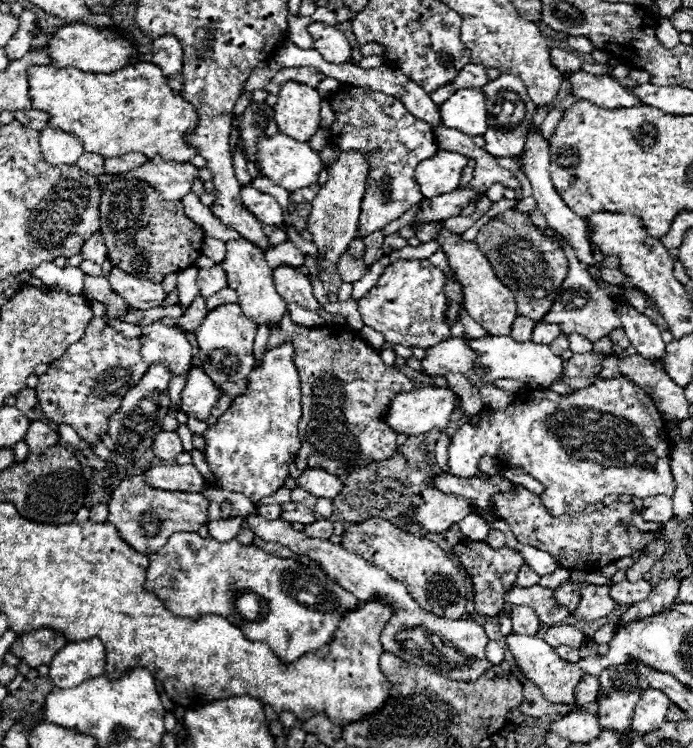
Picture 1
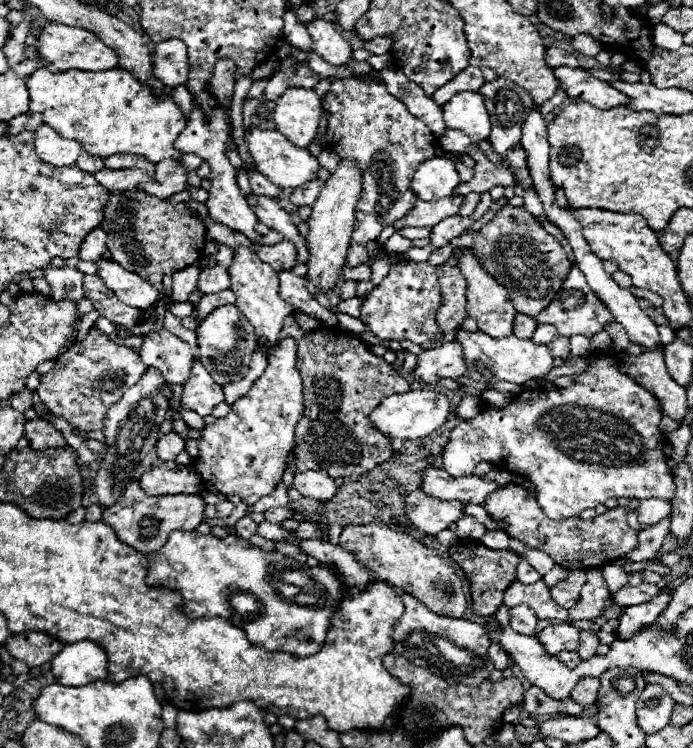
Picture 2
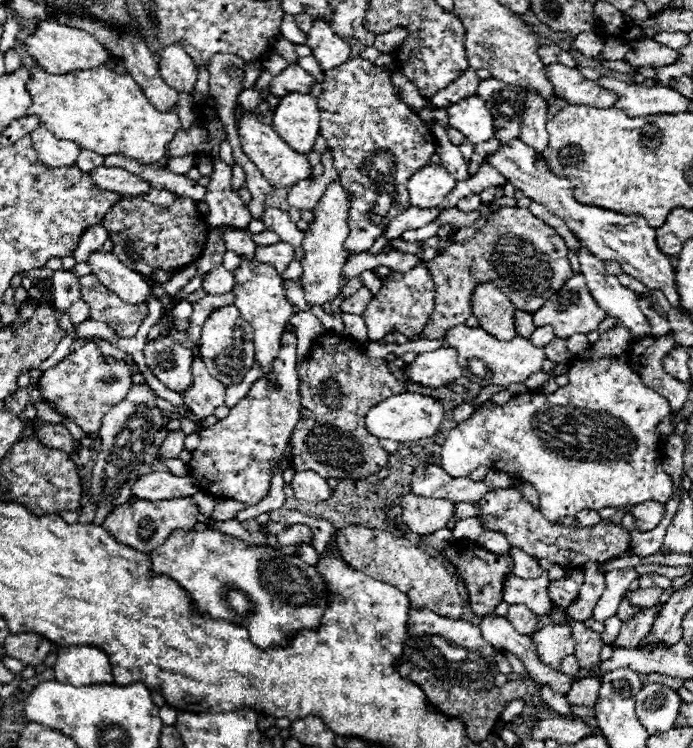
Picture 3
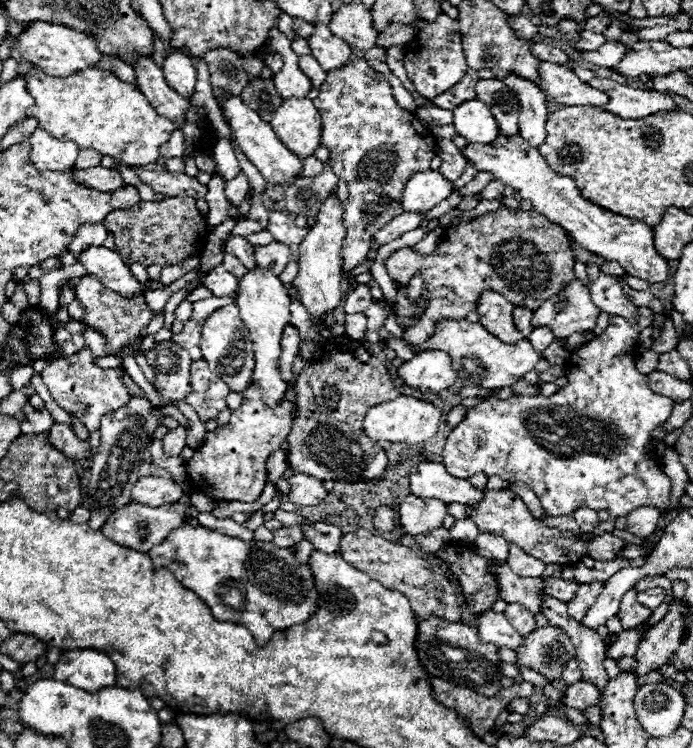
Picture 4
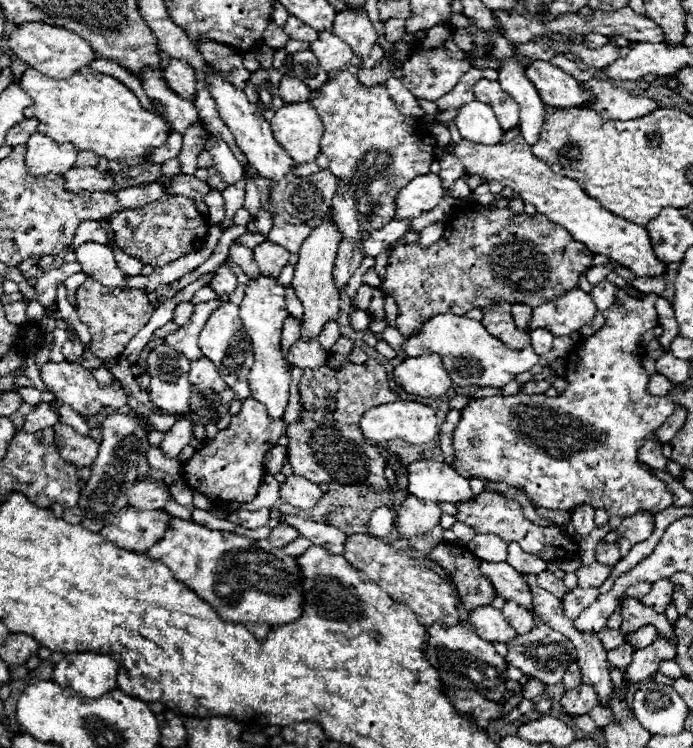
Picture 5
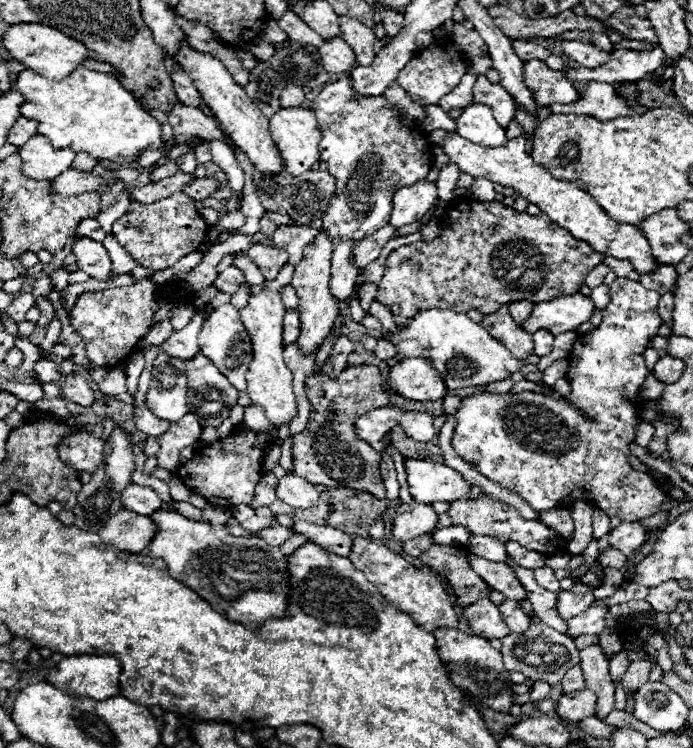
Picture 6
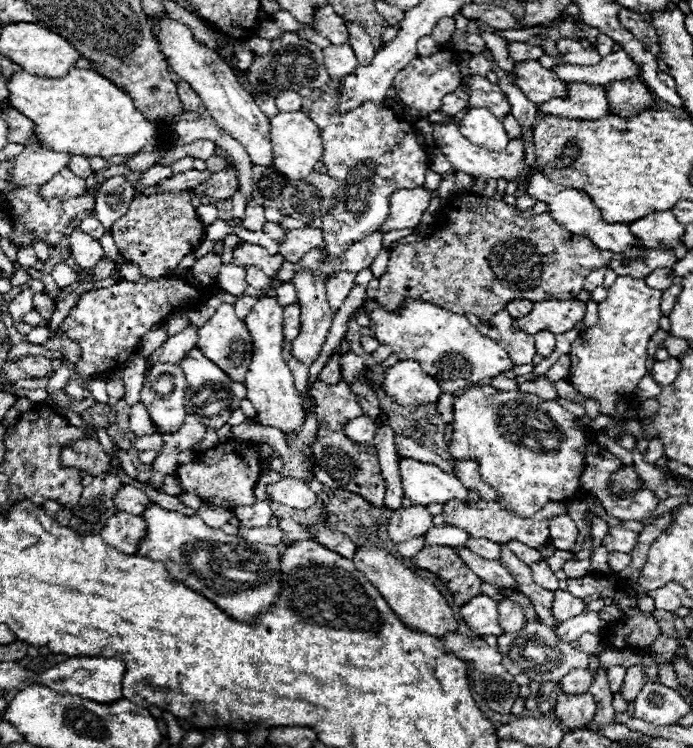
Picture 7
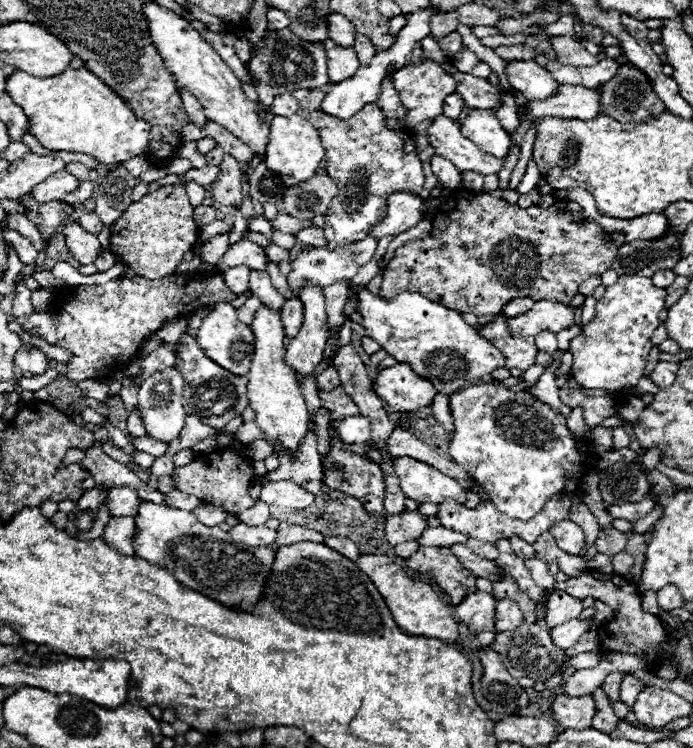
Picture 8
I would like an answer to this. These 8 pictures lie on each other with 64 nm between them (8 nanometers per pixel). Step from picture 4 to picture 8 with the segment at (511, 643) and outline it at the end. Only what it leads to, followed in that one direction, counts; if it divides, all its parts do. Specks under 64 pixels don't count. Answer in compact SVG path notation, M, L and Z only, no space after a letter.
M472 592L466 594L460 604L454 606L454 616L468 626L472 634L478 632L496 632L494 628L494 608L496 608L496 598L490 596L488 592Z

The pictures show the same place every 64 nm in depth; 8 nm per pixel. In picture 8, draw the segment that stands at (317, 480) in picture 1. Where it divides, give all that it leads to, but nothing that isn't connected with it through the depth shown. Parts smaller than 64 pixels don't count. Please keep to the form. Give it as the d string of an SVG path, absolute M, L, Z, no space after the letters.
M266 480L262 484L260 500L284 510L300 510L300 508L308 508L314 502L314 496L302 490L300 484L292 480L280 480L280 482Z

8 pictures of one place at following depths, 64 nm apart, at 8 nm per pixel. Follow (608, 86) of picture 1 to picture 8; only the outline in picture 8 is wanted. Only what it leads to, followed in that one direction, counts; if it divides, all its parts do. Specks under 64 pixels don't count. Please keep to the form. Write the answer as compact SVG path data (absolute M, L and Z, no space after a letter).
M534 60L506 62L506 76L512 88L526 100L544 100L558 92L558 84L550 72L546 72L546 68L538 66Z

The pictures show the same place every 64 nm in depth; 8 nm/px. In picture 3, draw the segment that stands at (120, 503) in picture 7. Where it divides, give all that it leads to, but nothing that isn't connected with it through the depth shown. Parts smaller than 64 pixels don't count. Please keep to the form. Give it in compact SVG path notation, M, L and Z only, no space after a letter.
M150 472L146 476L140 476L138 482L132 488L132 494L144 500L170 500L174 496L194 496L200 492L198 482L194 476L178 478L170 472Z

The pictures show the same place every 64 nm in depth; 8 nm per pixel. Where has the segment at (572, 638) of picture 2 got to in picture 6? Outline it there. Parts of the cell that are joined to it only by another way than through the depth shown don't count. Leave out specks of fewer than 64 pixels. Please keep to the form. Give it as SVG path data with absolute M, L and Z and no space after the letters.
M530 624L530 628L518 636L518 634L510 634L502 638L502 658L504 658L504 666L508 672L522 672L526 678L530 680L542 680L548 682L552 686L556 686L562 676L566 674L566 670L570 670L574 664L580 664L580 650L574 646L574 640L568 638L566 634L560 634L558 630L544 626L544 624Z

